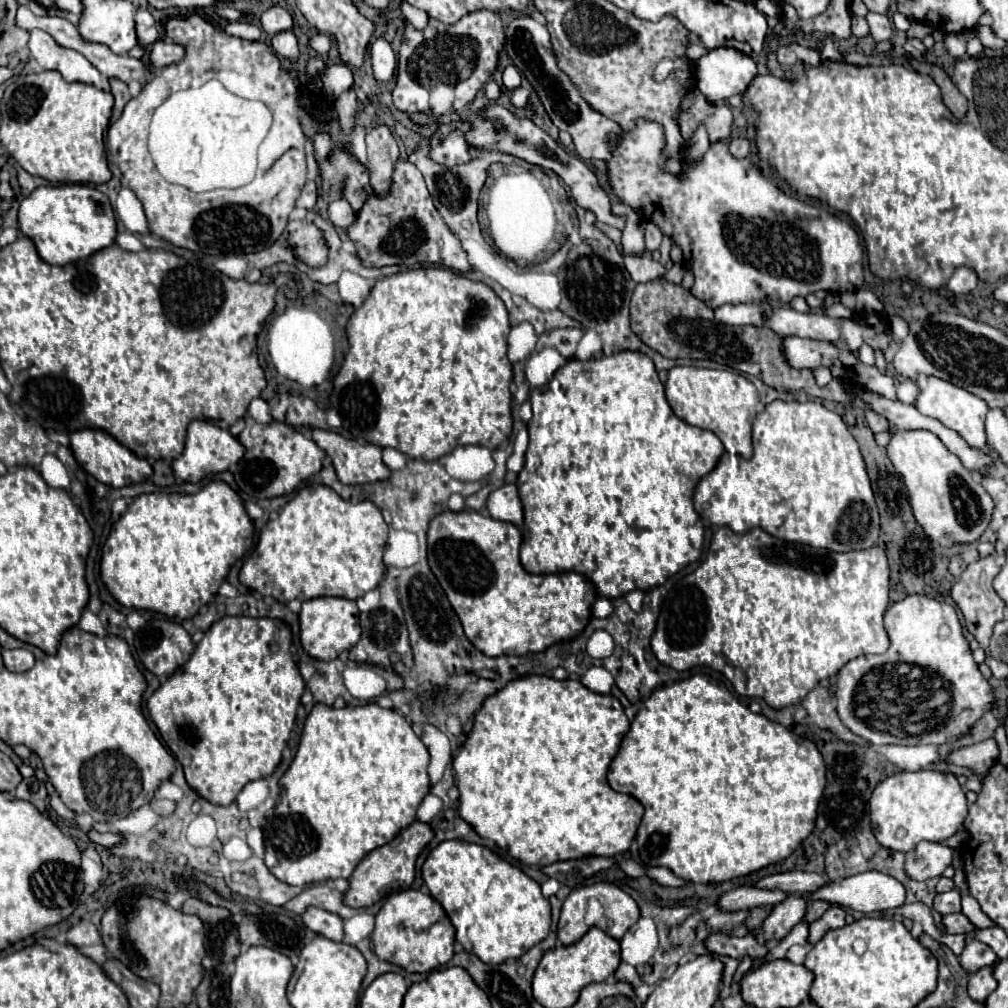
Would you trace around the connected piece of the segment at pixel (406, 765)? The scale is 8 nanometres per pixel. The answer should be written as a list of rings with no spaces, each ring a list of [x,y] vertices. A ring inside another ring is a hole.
[[[322,703],[314,705],[310,715],[306,717],[296,757],[290,763],[288,771],[280,779],[280,797],[282,797],[282,801],[280,801],[280,805],[276,805],[274,815],[268,817],[268,825],[264,827],[264,837],[266,837],[266,857],[264,857],[264,861],[270,867],[270,871],[280,881],[284,881],[288,885],[308,885],[308,883],[320,883],[320,881],[338,879],[338,877],[348,879],[352,875],[354,867],[362,861],[364,855],[368,855],[376,847],[382,847],[382,845],[390,843],[396,837],[396,831],[400,833],[402,829],[406,829],[416,819],[416,809],[422,803],[424,795],[430,791],[428,761],[430,761],[430,755],[428,755],[426,745],[414,733],[412,725],[394,709],[382,709],[378,703],[366,703],[366,705],[358,705],[358,707],[344,707],[344,709],[334,709],[334,707],[322,705]]]

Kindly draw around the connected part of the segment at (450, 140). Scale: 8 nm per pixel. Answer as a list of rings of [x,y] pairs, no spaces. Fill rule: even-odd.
[[[454,131],[444,141],[432,145],[430,157],[442,165],[458,165],[464,163],[466,159],[472,159],[470,151],[472,147],[466,147],[466,141],[462,139],[462,131]]]

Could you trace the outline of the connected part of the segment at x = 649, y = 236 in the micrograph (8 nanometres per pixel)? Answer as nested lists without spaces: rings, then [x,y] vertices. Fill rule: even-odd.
[[[646,223],[646,249],[648,251],[656,251],[661,245],[663,235],[658,231],[658,227],[654,227],[654,223]]]

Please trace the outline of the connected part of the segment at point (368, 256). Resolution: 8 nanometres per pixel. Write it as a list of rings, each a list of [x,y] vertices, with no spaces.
[[[398,159],[392,173],[392,187],[388,195],[370,195],[362,209],[356,213],[354,223],[346,229],[348,239],[356,247],[356,255],[364,267],[384,267],[384,265],[416,265],[432,263],[450,267],[466,273],[470,263],[460,241],[442,221],[436,211],[432,197],[426,189],[422,173],[408,161]]]

